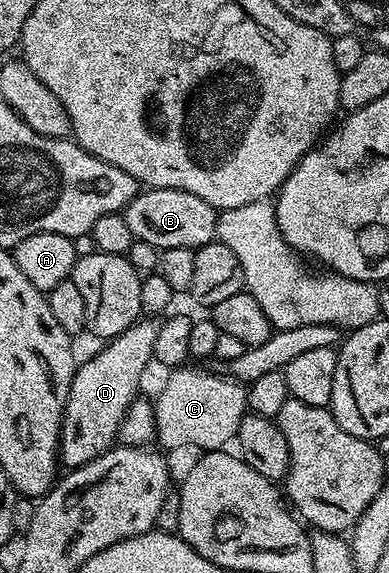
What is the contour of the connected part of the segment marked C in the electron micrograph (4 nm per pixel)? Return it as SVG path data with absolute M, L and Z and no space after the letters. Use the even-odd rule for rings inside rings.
M189 367L173 368L154 401L155 438L166 449L198 447L203 452L217 452L232 443L241 427L236 421L236 389L241 382L232 378Z

